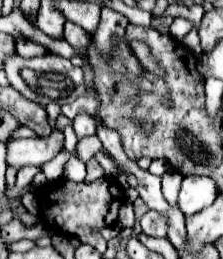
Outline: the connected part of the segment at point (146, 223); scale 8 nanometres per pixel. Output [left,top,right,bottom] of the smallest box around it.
[141,211,167,237]

